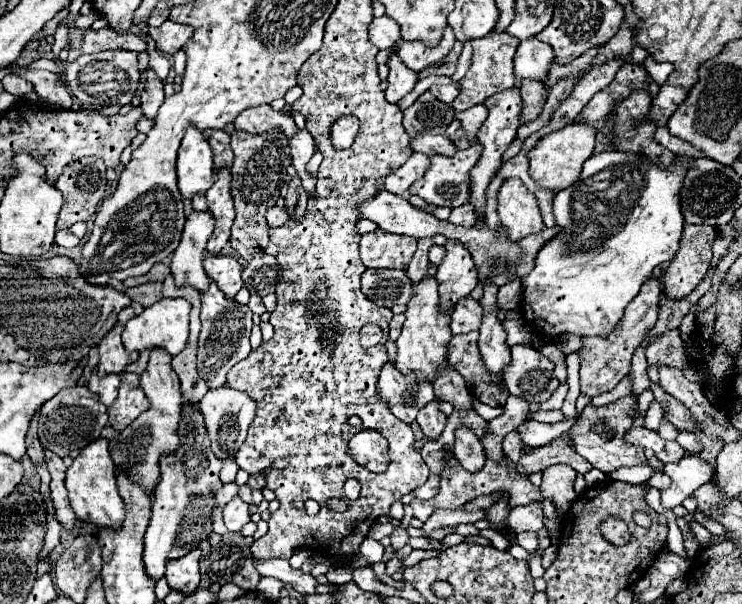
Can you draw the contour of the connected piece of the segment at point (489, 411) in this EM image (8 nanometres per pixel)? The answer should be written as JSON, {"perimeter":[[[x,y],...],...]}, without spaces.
{"perimeter":[[[472,396],[472,402],[474,404],[474,410],[486,421],[496,418],[504,411],[503,407],[490,407],[480,402],[480,400],[478,400],[475,396]]]}

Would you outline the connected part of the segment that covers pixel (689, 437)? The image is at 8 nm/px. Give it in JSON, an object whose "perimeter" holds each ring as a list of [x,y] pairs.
{"perimeter":[[[689,432],[680,433],[676,441],[691,455],[698,454],[702,449],[701,441]]]}

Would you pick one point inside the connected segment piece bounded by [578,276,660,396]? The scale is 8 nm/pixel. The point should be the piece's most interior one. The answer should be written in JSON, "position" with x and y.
{"position":[604,360]}

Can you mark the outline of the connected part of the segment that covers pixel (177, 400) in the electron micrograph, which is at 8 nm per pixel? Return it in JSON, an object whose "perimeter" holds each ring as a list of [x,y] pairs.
{"perimeter":[[[152,350],[150,362],[146,372],[140,376],[140,386],[150,400],[150,408],[140,414],[130,426],[126,426],[118,434],[118,446],[112,446],[110,454],[114,466],[120,472],[126,472],[128,478],[144,488],[146,494],[154,494],[156,484],[160,482],[160,458],[166,454],[174,454],[178,450],[178,424],[182,418],[182,394],[180,394],[180,380],[170,366],[172,356],[166,350]]]}

